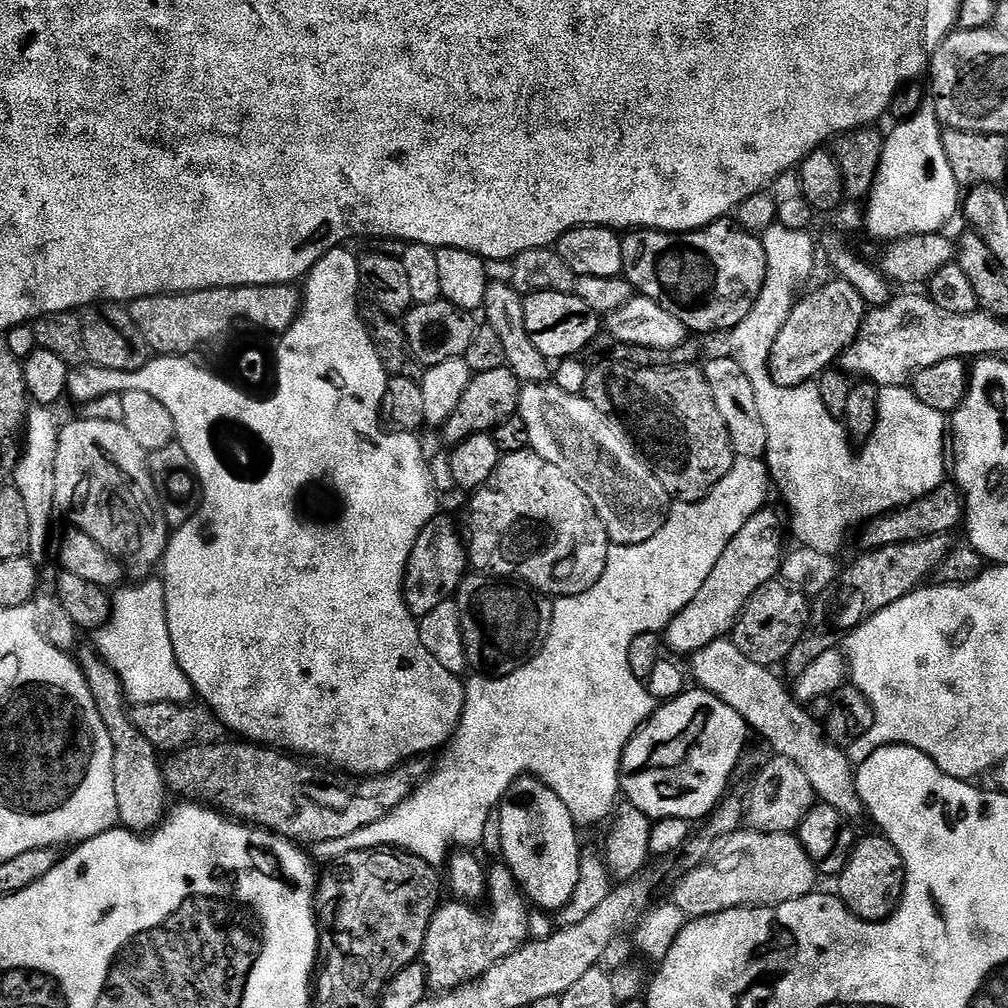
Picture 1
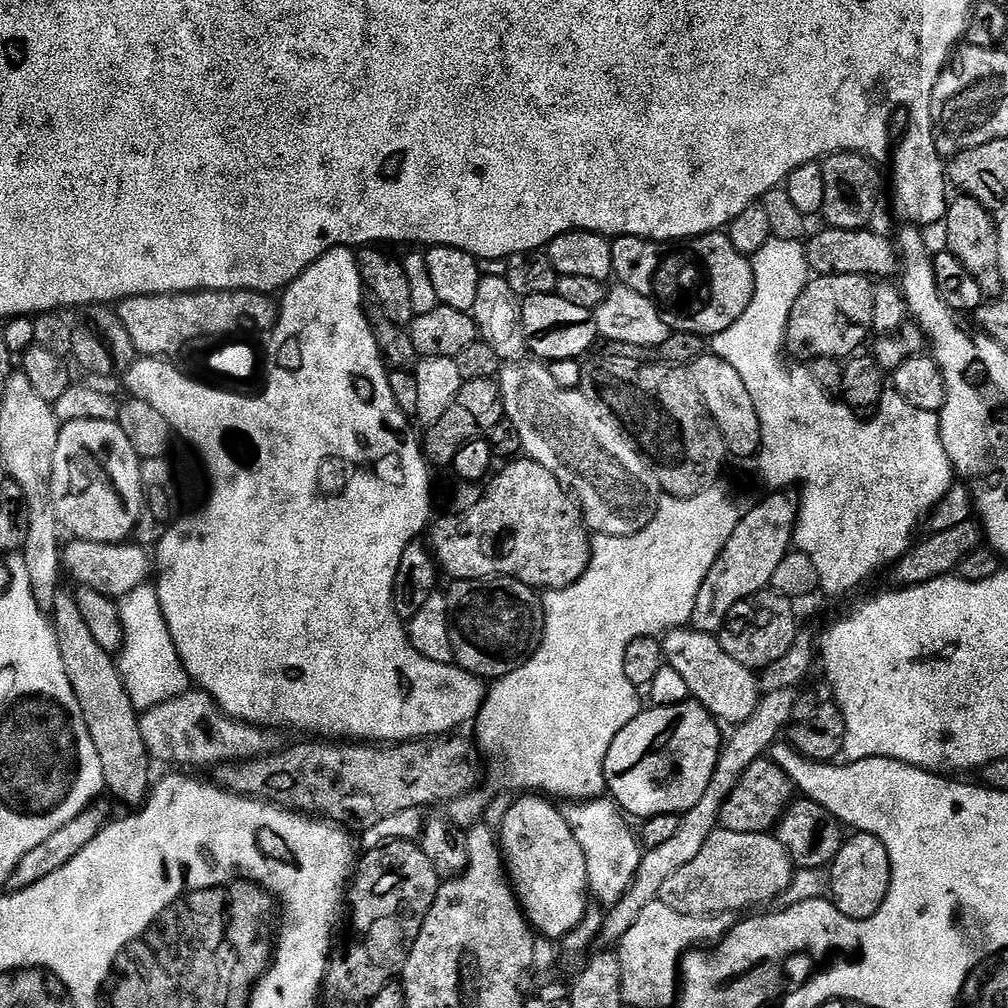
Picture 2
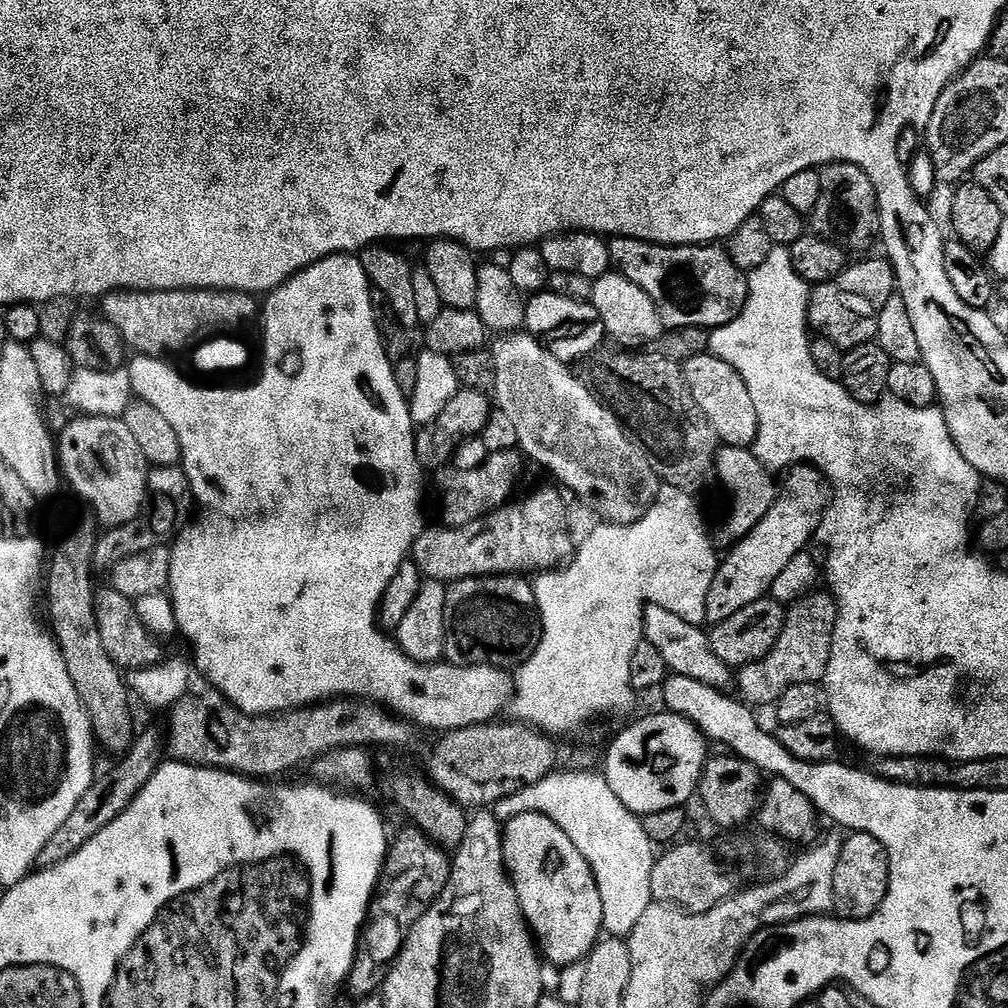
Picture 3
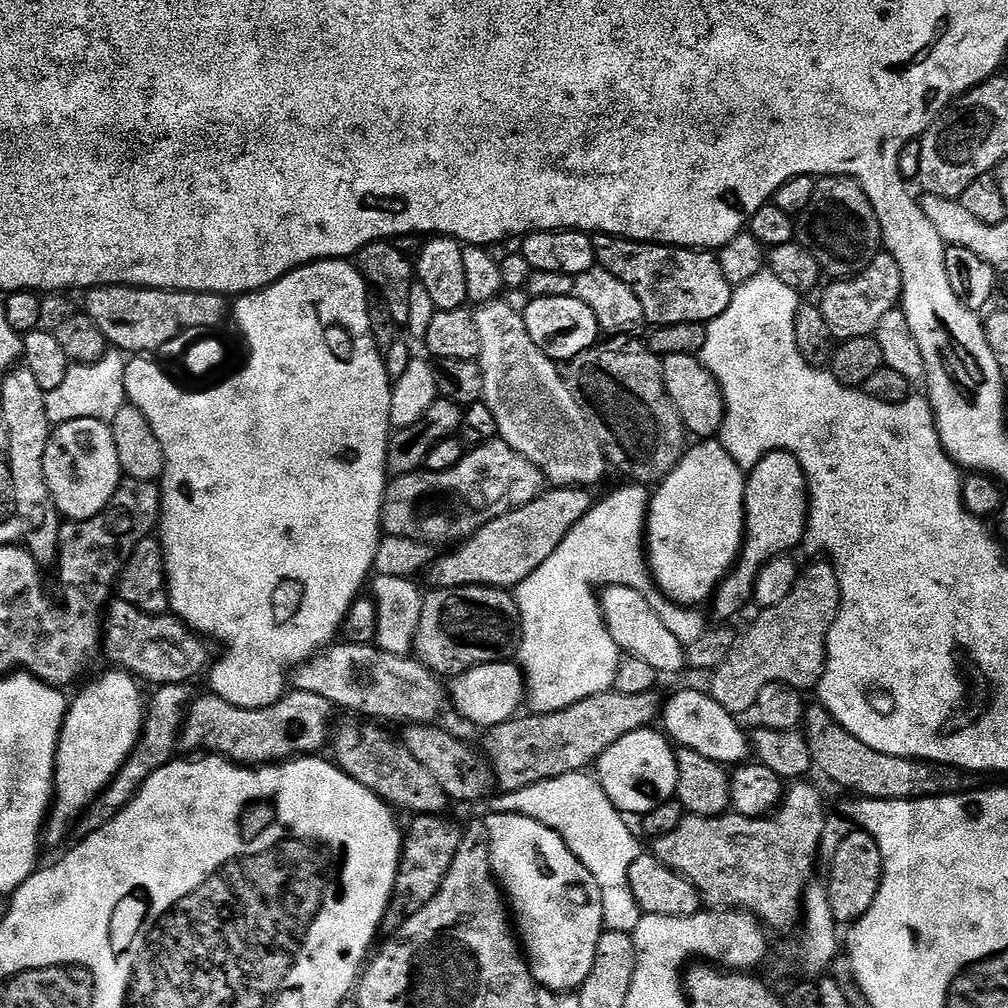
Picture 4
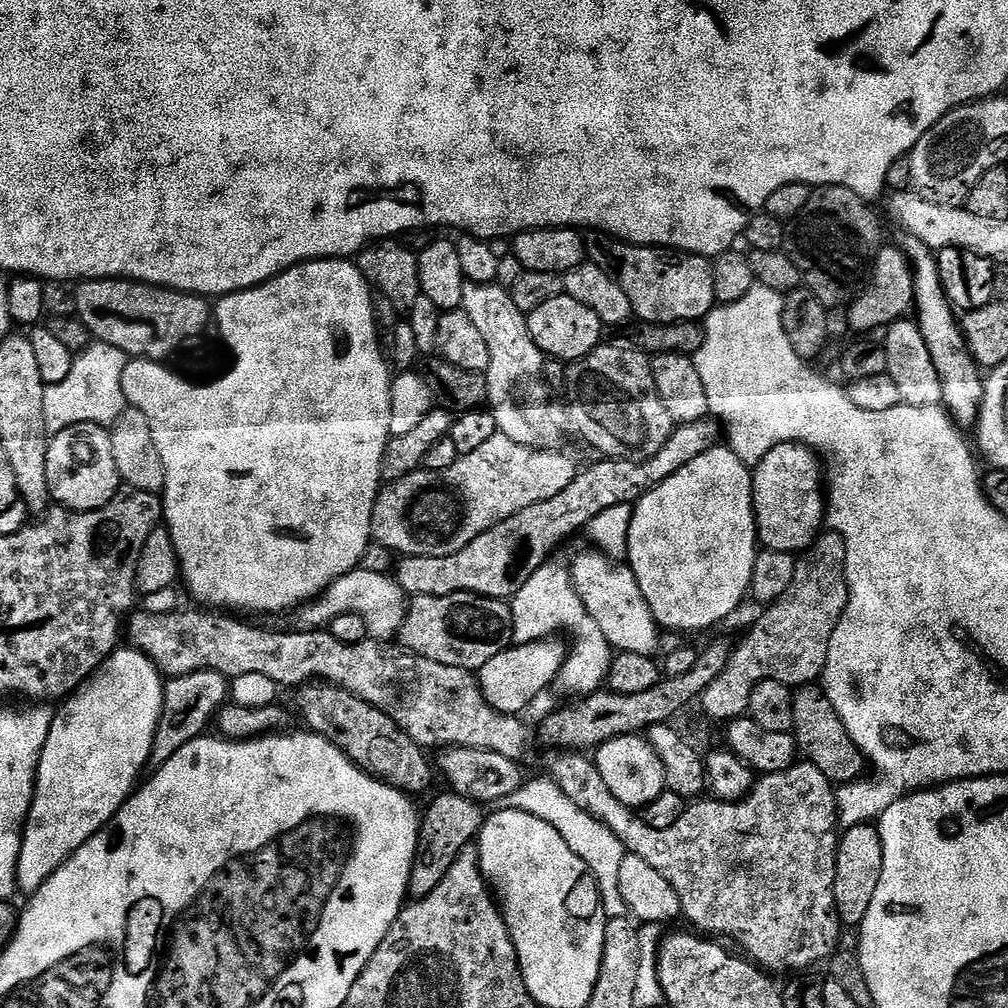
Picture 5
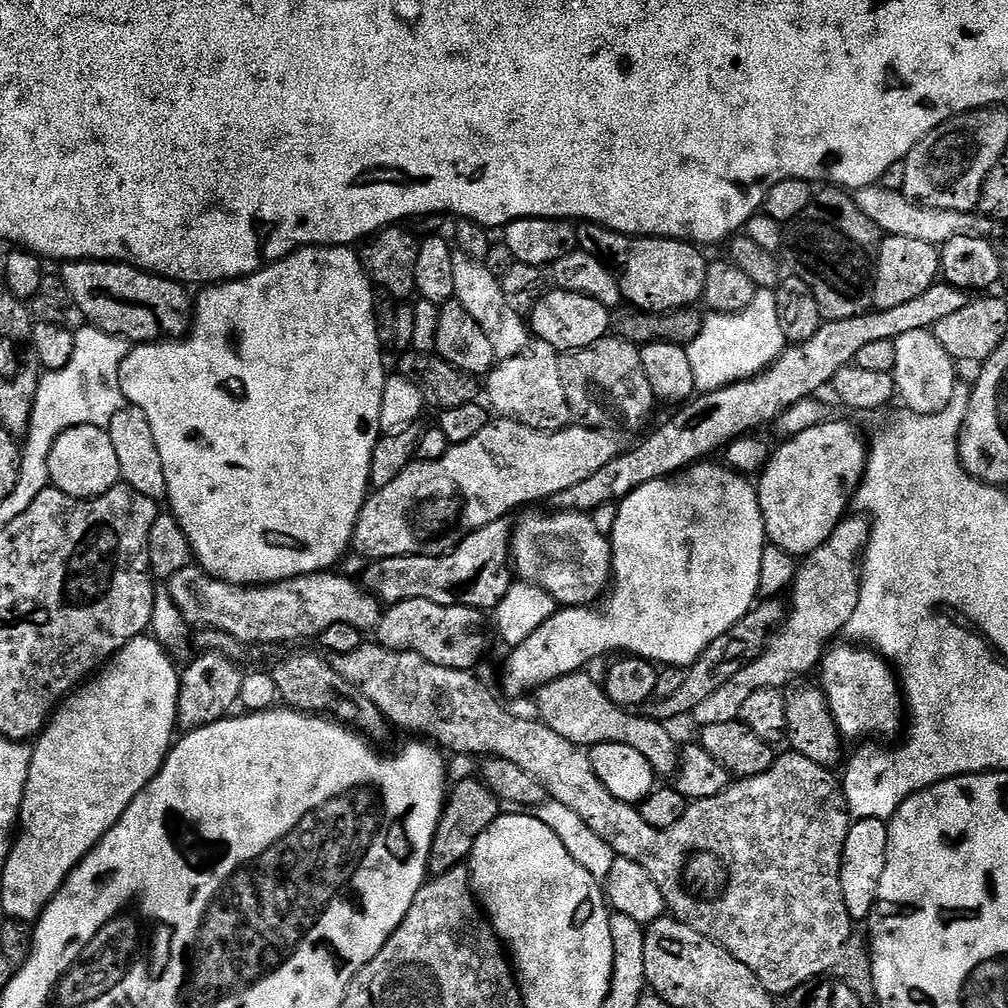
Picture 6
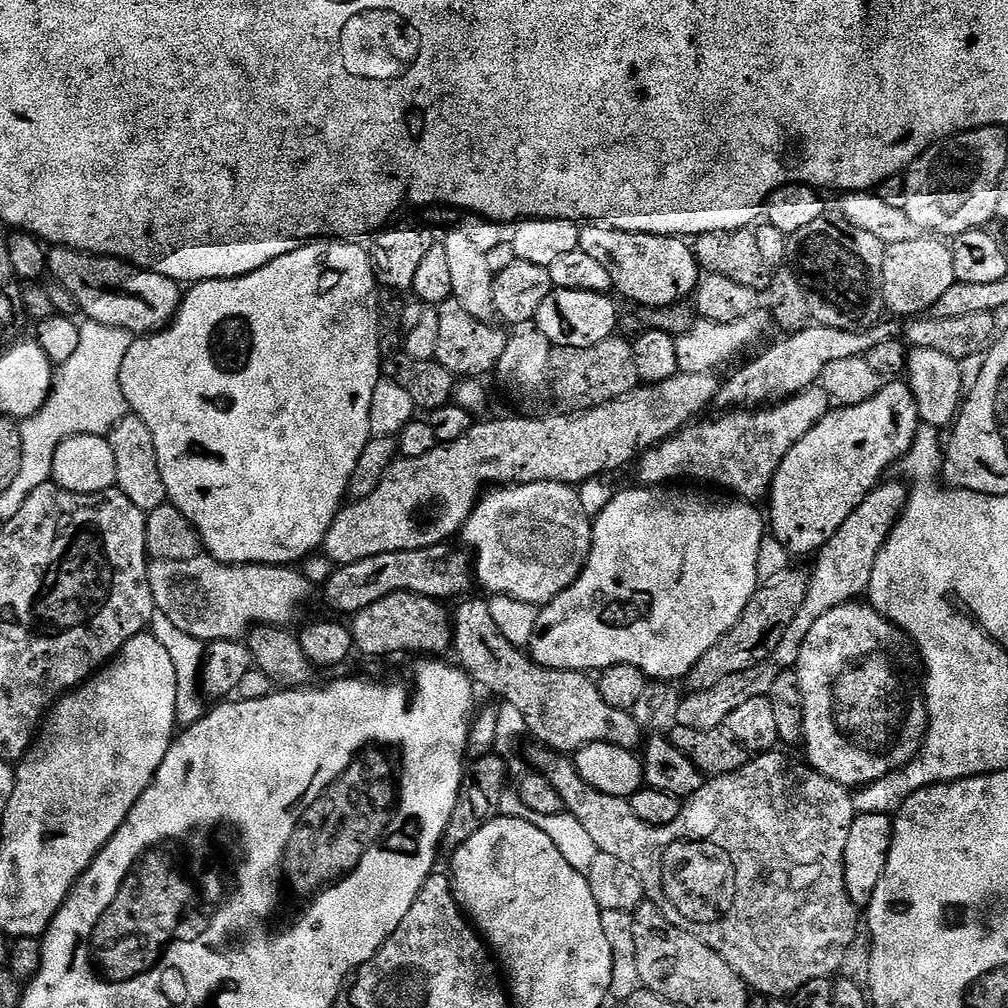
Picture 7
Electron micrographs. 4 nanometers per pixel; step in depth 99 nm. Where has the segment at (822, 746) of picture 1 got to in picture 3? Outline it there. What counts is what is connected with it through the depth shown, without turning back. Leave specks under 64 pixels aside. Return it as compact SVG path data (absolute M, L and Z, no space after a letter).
M652 602L644 609L644 615L642 617L642 636L643 639L650 646L654 646L654 650L658 650L658 654L662 656L662 662L665 669L669 673L685 676L686 678L694 678L694 682L702 682L706 686L711 688L718 688L721 690L727 689L733 683L734 672L729 668L727 664L722 662L722 658L718 658L708 646L708 637L705 629L700 629L693 621L684 620L680 616L680 613L672 611L671 607L665 606L660 602Z

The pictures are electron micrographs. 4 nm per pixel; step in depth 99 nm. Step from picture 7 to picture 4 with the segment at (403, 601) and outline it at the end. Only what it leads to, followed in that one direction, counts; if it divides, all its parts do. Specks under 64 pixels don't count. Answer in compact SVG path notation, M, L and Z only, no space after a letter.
M470 584L461 588L438 588L433 587L424 598L422 606L422 618L418 622L418 634L416 635L415 659L422 661L426 667L431 668L441 678L455 678L461 676L466 670L470 670L479 664L492 664L495 660L508 660L517 651L520 642L520 607L516 605L515 595L511 591L502 588L492 588L486 584Z

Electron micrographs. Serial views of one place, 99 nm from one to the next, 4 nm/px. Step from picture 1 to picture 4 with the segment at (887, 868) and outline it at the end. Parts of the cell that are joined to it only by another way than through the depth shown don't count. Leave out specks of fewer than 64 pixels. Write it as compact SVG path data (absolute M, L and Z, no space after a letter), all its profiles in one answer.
M852 830L838 846L829 864L832 865L828 868L826 887L830 898L830 910L837 925L851 926L864 917L866 910L874 906L874 898L878 898L878 890L884 877L884 853L880 851L876 840L869 832Z

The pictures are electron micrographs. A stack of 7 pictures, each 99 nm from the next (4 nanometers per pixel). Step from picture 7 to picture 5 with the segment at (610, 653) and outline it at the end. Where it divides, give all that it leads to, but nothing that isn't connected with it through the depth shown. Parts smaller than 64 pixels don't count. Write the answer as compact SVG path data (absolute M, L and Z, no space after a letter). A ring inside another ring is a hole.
M717 446L698 454L694 462L682 466L682 470L675 472L670 478L666 478L659 486L649 490L645 496L636 501L632 510L632 521L630 522L630 534L628 535L628 554L626 563L638 578L638 586L646 598L646 602L652 608L652 613L657 625L661 629L673 628L676 632L704 632L715 624L720 624L740 603L744 596L749 595L752 586L752 575L754 574L754 562L758 551L758 537L756 535L756 515L752 505L752 474L753 469L738 458L732 449L727 446ZM560 638L536 640L533 644L516 644L507 648L502 654L490 658L486 666L478 669L480 689L494 706L494 710L504 712L508 716L524 714L524 711L547 690L551 684L557 683L560 671L564 665L566 644Z

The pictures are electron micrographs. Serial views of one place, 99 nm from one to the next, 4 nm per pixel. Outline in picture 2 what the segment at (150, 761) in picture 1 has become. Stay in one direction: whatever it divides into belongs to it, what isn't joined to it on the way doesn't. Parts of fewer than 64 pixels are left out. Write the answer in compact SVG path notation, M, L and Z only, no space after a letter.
M57 591L54 611L54 627L62 650L62 662L66 666L66 678L70 678L70 686L74 686L90 738L94 738L94 750L98 750L98 762L102 762L105 789L109 793L112 791L124 804L143 805L150 795L154 776L148 773L150 757L146 742L142 742L140 717L130 702L117 661L113 653L98 646L98 638L94 638L86 618L80 613L80 603L71 591Z

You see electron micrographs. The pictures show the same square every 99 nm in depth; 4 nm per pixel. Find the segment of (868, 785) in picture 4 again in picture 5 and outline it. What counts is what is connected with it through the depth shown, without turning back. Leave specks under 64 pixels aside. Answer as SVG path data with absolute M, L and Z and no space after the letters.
M819 683L802 684L793 691L790 728L796 737L799 755L807 763L818 766L818 770L822 770L822 774L826 774L833 785L853 784L865 775L865 758L860 753L859 746L850 738L842 718L838 718L834 706L828 701L828 696Z

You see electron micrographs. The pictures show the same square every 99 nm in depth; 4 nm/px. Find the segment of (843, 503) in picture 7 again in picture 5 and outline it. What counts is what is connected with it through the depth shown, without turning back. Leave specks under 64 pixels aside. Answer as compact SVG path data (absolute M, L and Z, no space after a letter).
M795 442L774 446L759 457L752 474L752 505L756 515L756 535L764 548L803 554L821 535L826 524L826 480L820 477L819 458L807 444Z

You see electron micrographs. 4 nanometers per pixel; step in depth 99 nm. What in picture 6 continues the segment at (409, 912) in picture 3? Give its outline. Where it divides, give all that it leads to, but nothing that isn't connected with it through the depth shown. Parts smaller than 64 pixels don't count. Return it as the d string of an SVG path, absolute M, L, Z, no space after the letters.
M483 779L460 780L456 785L451 785L444 802L444 812L438 822L438 830L430 846L428 870L432 876L441 876L450 870L461 867L472 855L474 842L478 842L481 834L494 823L502 814L502 801L493 794Z

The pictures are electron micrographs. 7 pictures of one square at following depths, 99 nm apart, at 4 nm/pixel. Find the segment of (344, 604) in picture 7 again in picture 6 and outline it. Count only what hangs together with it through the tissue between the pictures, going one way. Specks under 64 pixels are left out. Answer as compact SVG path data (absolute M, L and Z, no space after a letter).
M507 519L491 520L482 530L470 534L457 548L445 552L443 556L395 556L369 563L362 577L362 584L377 600L391 606L406 602L410 598L422 598L438 602L438 606L466 606L481 610L495 610L506 598L514 583L514 574L510 569L510 524Z

